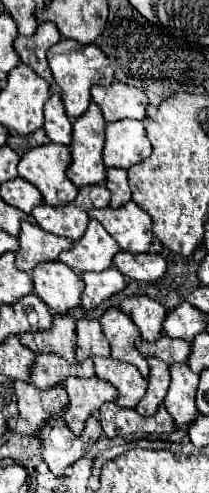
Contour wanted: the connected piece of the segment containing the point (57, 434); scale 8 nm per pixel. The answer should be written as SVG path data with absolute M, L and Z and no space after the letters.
M62 415L52 417L38 431L38 437L42 441L42 457L48 463L50 471L58 477L64 475L64 469L68 465L84 457L100 435L102 435L102 427L96 417L90 417L90 421L86 421L78 437L70 433L70 427L66 425L66 421L62 421Z

